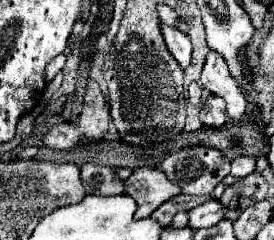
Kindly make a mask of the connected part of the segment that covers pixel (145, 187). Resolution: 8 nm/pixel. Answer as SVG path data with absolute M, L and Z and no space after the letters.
M138 167L130 179L126 179L126 193L138 203L138 219L150 217L154 209L158 209L164 201L182 193L182 189L170 183L160 169Z

